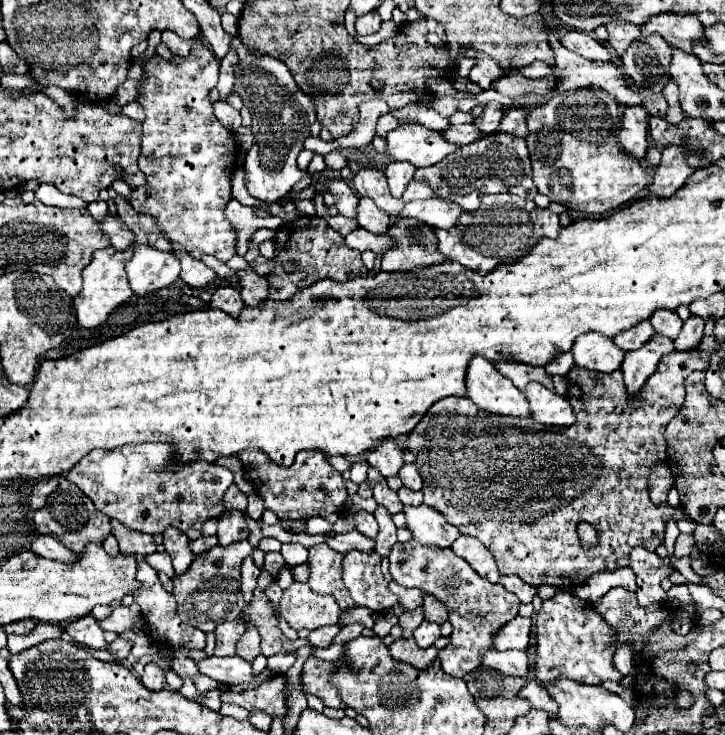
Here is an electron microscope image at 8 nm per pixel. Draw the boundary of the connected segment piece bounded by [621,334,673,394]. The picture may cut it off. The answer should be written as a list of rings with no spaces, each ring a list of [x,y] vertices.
[[[655,334],[653,340],[649,340],[649,344],[625,354],[621,370],[623,370],[629,394],[637,394],[641,390],[645,380],[657,370],[661,356],[665,356],[667,352],[673,352],[673,340],[667,336]]]

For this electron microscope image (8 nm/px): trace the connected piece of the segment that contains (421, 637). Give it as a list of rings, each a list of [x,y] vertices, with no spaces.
[[[421,622],[421,626],[415,630],[415,640],[419,648],[429,648],[435,644],[435,640],[441,636],[441,630],[433,622]]]

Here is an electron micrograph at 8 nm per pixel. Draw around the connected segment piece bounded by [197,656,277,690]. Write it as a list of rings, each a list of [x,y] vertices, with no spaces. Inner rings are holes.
[[[209,656],[207,660],[201,660],[197,666],[199,666],[201,674],[217,680],[219,684],[239,686],[241,690],[253,690],[259,684],[263,684],[265,680],[277,676],[275,672],[271,672],[267,668],[261,674],[253,674],[251,664],[239,656],[229,656],[229,658]]]

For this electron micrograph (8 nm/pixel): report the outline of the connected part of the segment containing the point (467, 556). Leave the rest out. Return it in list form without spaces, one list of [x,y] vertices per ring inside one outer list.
[[[461,534],[461,536],[453,542],[451,548],[453,548],[453,552],[455,552],[459,558],[467,560],[477,574],[485,576],[485,578],[491,580],[491,582],[499,582],[501,574],[499,574],[499,570],[497,570],[497,562],[495,562],[493,554],[491,554],[477,538]]]

